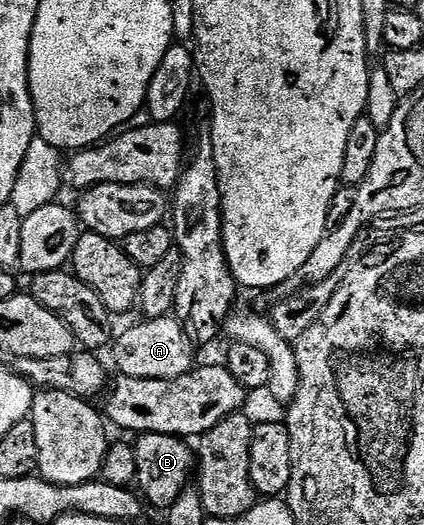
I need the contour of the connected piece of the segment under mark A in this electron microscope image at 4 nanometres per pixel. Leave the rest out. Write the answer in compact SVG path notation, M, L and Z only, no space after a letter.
M176 315L149 317L140 319L137 325L130 326L124 334L121 332L114 345L116 357L120 360L119 372L124 375L149 377L150 379L174 379L192 372L197 364L197 342L186 328L185 322L181 318L180 321Z

